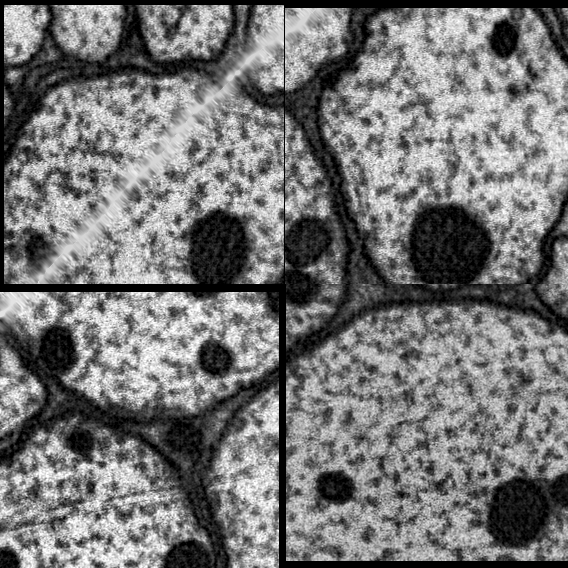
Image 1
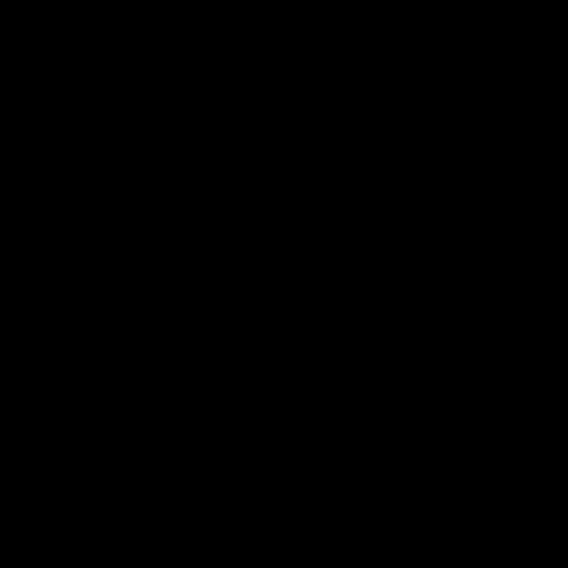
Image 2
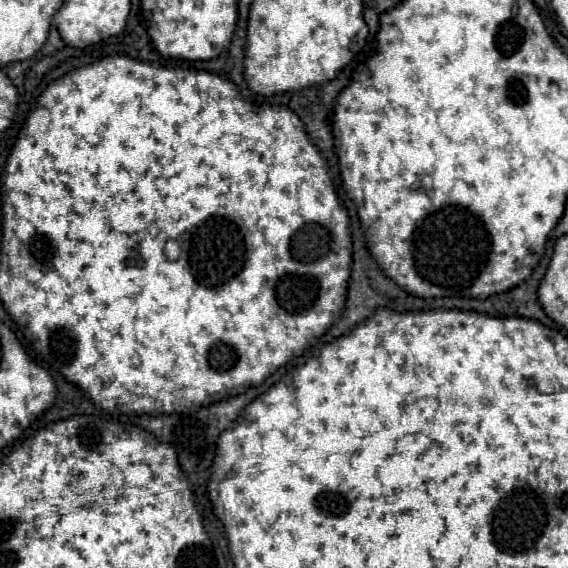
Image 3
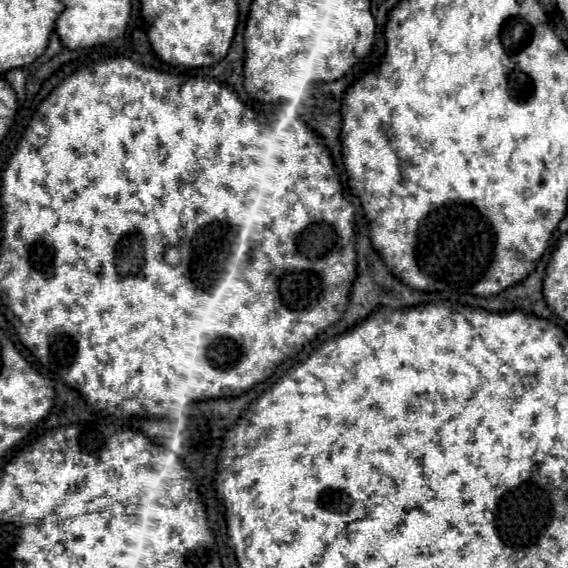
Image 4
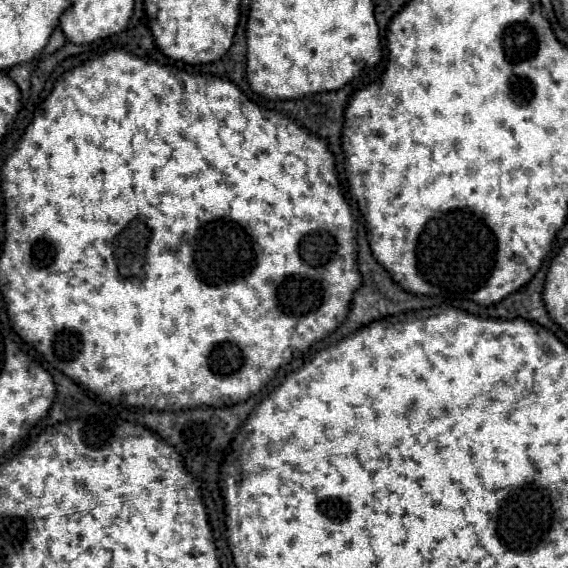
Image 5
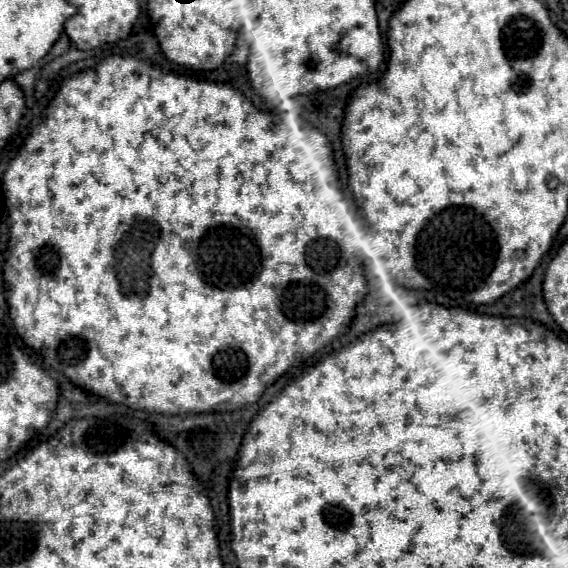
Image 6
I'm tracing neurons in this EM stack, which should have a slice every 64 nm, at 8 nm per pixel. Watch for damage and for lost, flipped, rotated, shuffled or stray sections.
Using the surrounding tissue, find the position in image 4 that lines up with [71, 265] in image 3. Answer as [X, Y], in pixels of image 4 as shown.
[69, 270]

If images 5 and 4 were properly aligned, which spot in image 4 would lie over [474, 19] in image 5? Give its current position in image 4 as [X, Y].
[476, 14]

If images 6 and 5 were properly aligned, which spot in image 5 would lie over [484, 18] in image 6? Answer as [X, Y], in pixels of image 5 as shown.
[487, 23]

